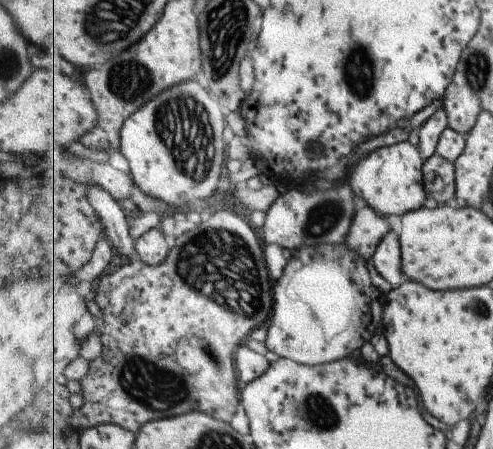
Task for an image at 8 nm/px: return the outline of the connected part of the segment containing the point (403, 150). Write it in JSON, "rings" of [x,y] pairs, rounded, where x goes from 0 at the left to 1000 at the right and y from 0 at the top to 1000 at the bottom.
{"rings":[[[811,316],[787,327],[759,334],[753,343],[746,343],[732,361],[726,361],[722,370],[708,385],[708,405],[714,421],[722,430],[736,457],[757,461],[773,479],[797,481],[797,477],[809,477],[815,486],[828,474],[850,468],[862,459],[862,445],[866,445],[868,432],[860,414],[860,352],[850,347],[850,334],[830,321],[830,316]]]}

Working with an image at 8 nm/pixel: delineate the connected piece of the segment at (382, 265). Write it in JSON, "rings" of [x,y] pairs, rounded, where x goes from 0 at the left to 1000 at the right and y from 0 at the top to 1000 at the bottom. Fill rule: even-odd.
{"rings":[[[789,514],[767,548],[755,579],[759,597],[797,641],[813,637],[817,624],[815,604],[815,543],[811,526]]]}

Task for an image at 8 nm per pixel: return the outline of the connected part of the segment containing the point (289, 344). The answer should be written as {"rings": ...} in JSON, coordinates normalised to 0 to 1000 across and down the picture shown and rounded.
{"rings":[[[702,543],[596,555],[576,606],[558,641],[558,699],[546,748],[538,755],[542,777],[566,795],[582,795],[621,813],[663,811],[712,793],[761,744],[779,744],[783,657],[757,633],[744,581]]]}

